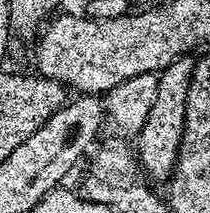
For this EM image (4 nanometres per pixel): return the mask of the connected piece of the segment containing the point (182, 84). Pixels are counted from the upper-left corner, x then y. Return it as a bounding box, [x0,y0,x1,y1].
[134,54,193,184]

